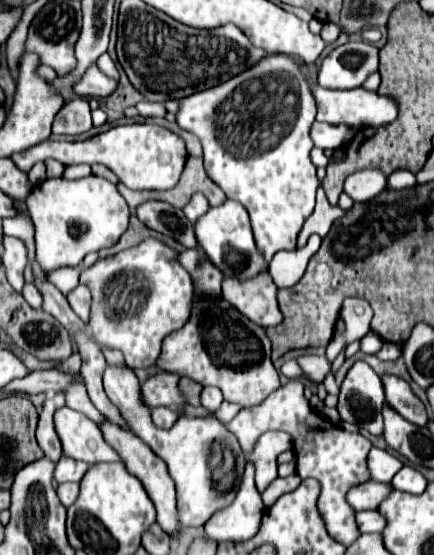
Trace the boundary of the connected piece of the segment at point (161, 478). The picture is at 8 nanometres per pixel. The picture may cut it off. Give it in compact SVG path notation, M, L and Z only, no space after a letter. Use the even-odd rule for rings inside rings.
M108 421L100 425L106 441L110 441L110 445L114 445L114 449L118 449L118 455L122 457L126 469L140 479L140 483L144 485L148 497L152 499L156 513L158 513L158 525L172 537L180 535L180 521L178 521L178 511L176 511L176 489L174 489L174 481L168 475L166 463L154 455L154 451L134 433L122 433L122 429L114 429L114 425L110 425Z

